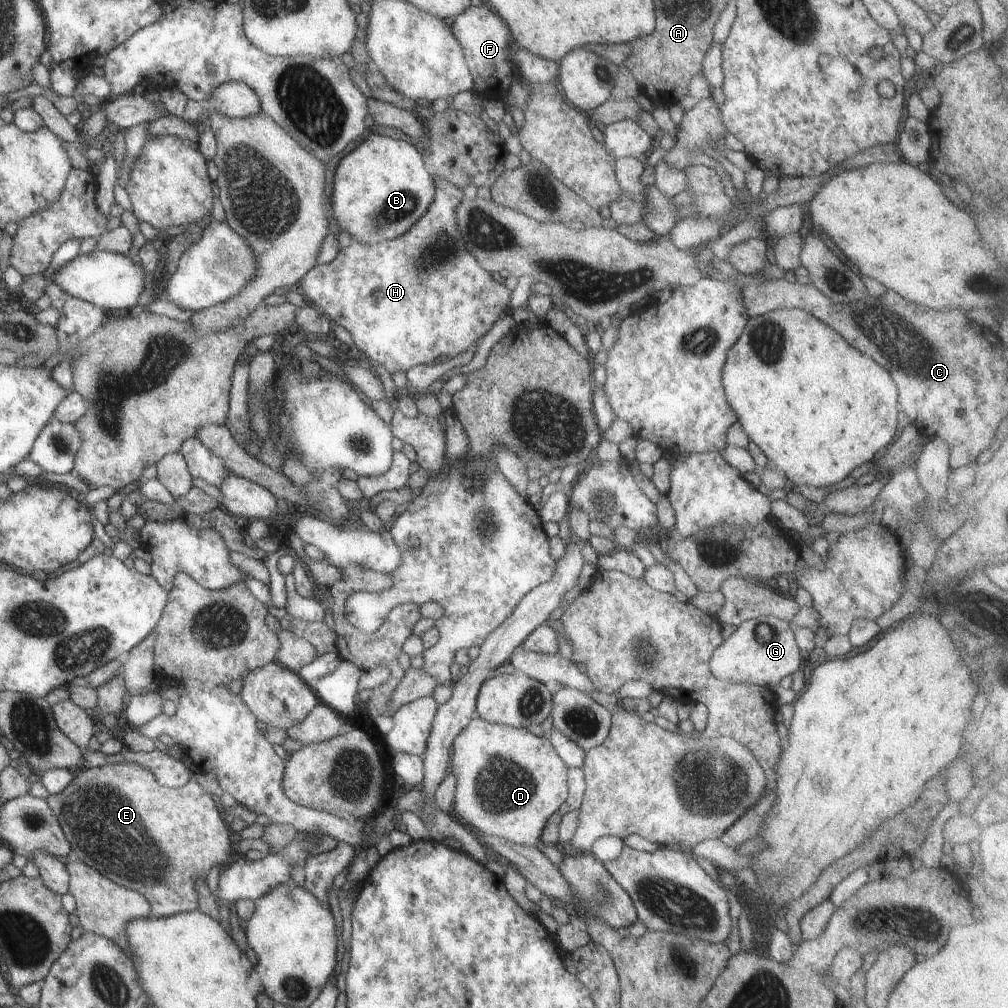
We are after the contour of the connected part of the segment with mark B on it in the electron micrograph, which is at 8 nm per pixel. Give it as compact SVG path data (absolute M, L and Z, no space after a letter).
M370 134L344 156L334 174L331 205L340 230L359 243L375 245L402 236L432 204L434 176L424 166L425 158L412 144Z

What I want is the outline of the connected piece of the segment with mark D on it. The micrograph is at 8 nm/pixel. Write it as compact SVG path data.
M479 716L453 740L450 768L457 780L453 804L455 818L468 828L478 828L484 834L522 846L536 847L548 818L567 802L569 795L569 766L564 764L547 736L538 737L527 728L489 723Z

